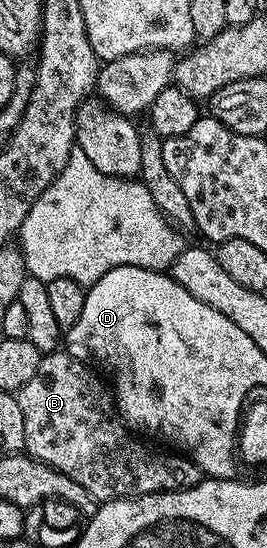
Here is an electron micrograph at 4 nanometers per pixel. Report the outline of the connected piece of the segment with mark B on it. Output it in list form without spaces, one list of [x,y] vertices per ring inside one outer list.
[[[65,349],[43,354],[36,376],[24,384],[16,397],[20,412],[24,412],[25,453],[76,480],[76,484],[99,503],[111,502],[114,498],[163,494],[165,490],[187,490],[203,481],[202,470],[191,458],[181,452],[145,446],[138,439],[141,437],[131,433],[117,416],[111,417],[110,434],[101,438],[98,433],[114,406],[111,387],[97,369],[67,354]]]

